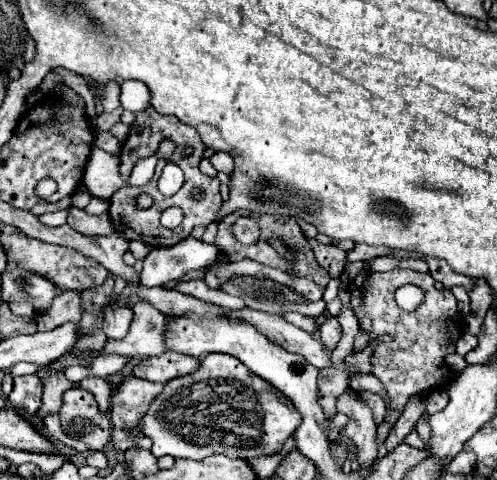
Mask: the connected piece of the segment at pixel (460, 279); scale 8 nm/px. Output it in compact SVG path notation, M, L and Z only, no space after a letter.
M427 258L427 264L431 268L431 276L435 280L439 280L445 288L451 288L451 286L465 286L465 290L469 290L473 286L473 280L463 276L463 274L457 274L451 270L451 266L445 262L445 260L435 260L435 258Z

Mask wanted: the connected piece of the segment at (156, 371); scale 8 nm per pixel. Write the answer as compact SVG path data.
M167 350L161 356L145 358L141 364L137 364L133 368L133 374L137 378L149 380L149 382L167 384L173 378L179 378L179 376L185 376L185 374L199 370L199 364L201 364L201 360L195 356L187 356L187 354Z

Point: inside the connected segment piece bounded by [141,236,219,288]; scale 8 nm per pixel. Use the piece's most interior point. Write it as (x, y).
(162, 265)

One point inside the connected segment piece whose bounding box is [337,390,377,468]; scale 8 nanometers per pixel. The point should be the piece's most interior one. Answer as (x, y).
(361, 429)

